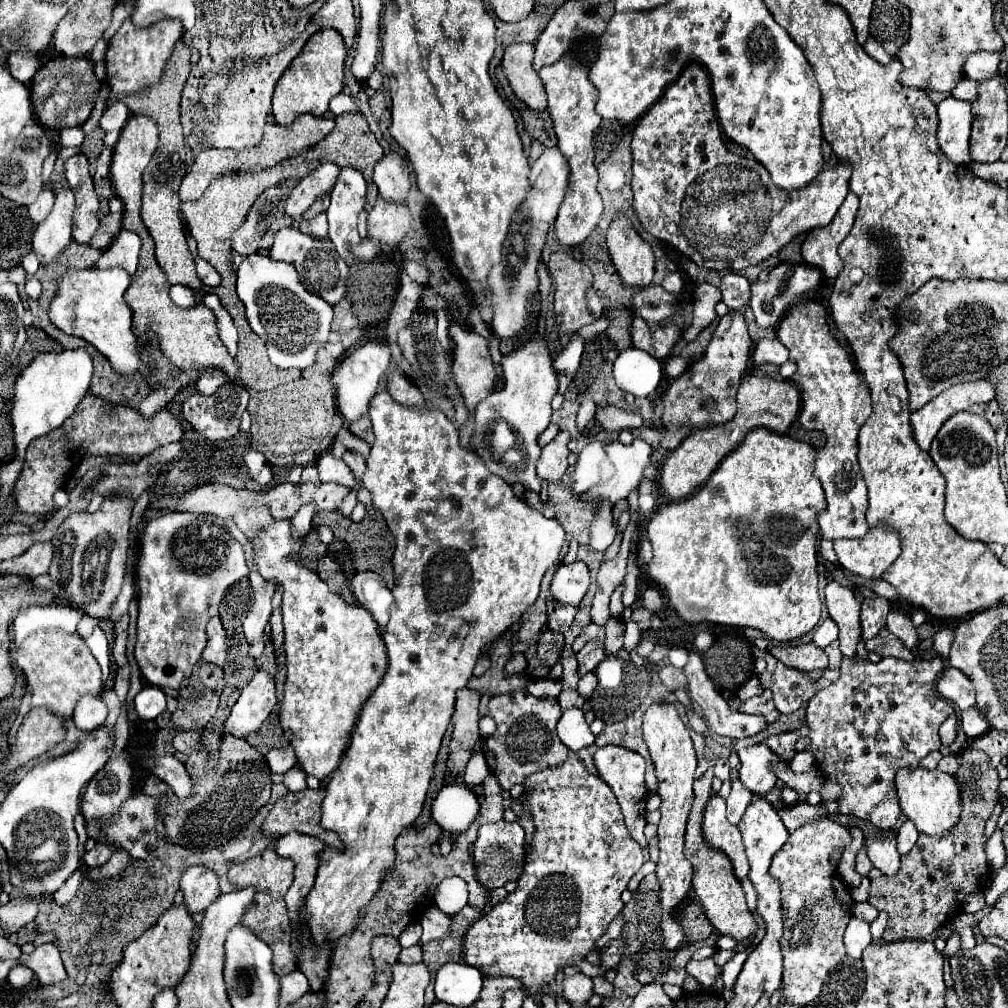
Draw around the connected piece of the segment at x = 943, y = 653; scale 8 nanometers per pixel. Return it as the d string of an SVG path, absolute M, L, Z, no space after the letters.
M942 629L934 635L934 651L946 661L948 659L948 651L950 651L950 645L954 641L954 631L952 629Z

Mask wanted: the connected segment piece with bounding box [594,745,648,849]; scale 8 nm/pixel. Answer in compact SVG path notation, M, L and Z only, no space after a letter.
M600 747L594 753L594 765L598 769L598 775L612 787L620 807L622 807L622 815L624 815L624 823L632 835L634 841L638 841L638 845L642 849L648 849L648 839L644 837L644 825L646 825L646 783L644 783L644 757L640 757L638 753L632 753L630 749L624 747Z

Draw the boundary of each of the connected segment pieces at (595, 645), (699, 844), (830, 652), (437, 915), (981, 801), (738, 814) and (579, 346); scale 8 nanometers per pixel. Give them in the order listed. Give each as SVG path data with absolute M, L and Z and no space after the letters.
M588 641L576 657L578 657L578 675L582 677L596 669L596 665L606 657L606 651L598 641Z
M708 769L700 779L694 781L694 805L692 805L692 811L690 811L690 817L688 817L688 825L686 825L686 859L692 863L694 867L694 879L692 879L692 887L694 887L694 893L696 893L696 899L698 903L704 907L704 913L708 917L708 921L714 925L714 929L718 929L722 935L730 935L734 937L736 941L742 941L750 935L754 935L756 931L756 921L746 905L746 899L744 899L744 891L742 891L742 885L740 881L736 879L734 875L734 869L732 869L732 863L730 859L716 851L716 849L710 849L704 839L702 839L702 813L704 813L704 807L712 795L712 769Z
M834 641L832 645L826 647L826 655L830 659L830 669L838 669L840 667L840 659L842 659L842 653L838 649L838 641Z
M428 909L420 917L420 925L424 927L422 943L430 943L432 939L442 939L450 927L450 917L438 909Z
M966 747L960 753L960 761L962 767L958 767L954 773L962 795L958 825L940 837L920 835L912 851L902 855L902 867L894 877L874 879L870 883L868 903L890 915L888 927L882 935L882 939L888 943L930 937L936 927L962 911L968 893L984 891L990 881L990 869L984 853L984 825L998 803L996 789L1000 779L998 775L992 777L996 769L990 765L990 757L984 751Z
M734 779L732 781L732 791L730 791L728 799L726 799L728 801L728 821L732 825L740 823L740 819L742 819L746 807L748 807L748 803L750 803L750 797L752 797L752 793L748 789L744 789L738 779Z
M572 335L562 355L554 361L554 369L558 373L576 373L580 367L580 357L584 349L584 339L578 335Z

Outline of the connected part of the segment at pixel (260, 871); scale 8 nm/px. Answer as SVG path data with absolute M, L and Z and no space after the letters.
M262 851L260 855L252 857L244 863L238 863L238 865L230 867L230 871L228 871L228 879L230 879L230 883L234 883L236 889L244 889L244 887L256 889L256 901L254 901L252 909L248 909L248 913L244 913L242 923L248 929L252 929L264 943L268 943L268 947L274 953L274 971L280 977L288 975L290 971L296 969L296 957L290 947L292 929L290 929L290 919L286 915L286 903L284 903L284 893L292 885L292 877L294 877L292 861L280 857L276 851Z

